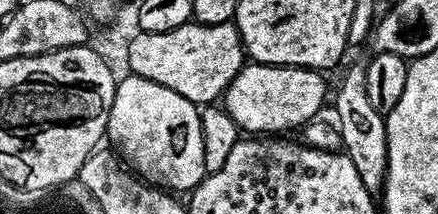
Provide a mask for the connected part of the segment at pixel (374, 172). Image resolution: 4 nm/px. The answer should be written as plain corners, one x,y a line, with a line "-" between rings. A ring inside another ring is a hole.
364,66
349,67
341,84
337,87
337,96
332,96
331,107
337,110
335,126
341,132
341,147
344,154
351,157
363,185
367,185
370,193
377,193
384,188
387,173
387,129
385,115
371,105
367,97
367,77

